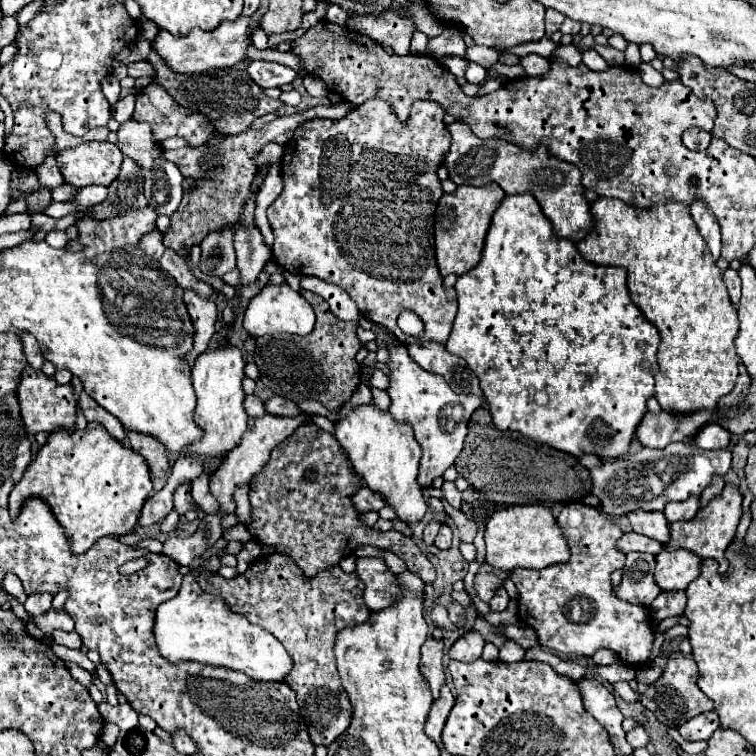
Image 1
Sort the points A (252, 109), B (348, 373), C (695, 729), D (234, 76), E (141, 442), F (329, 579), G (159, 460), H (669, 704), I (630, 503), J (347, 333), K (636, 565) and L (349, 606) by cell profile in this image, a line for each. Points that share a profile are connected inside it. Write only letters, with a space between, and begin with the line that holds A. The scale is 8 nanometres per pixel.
A D
B J
C
E G
F L
H
I
K

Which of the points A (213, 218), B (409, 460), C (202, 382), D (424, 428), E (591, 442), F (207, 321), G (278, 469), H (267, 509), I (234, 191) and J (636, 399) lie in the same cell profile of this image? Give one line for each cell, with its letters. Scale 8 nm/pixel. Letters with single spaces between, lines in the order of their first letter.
A I
B
C
D
E J
F
G H

